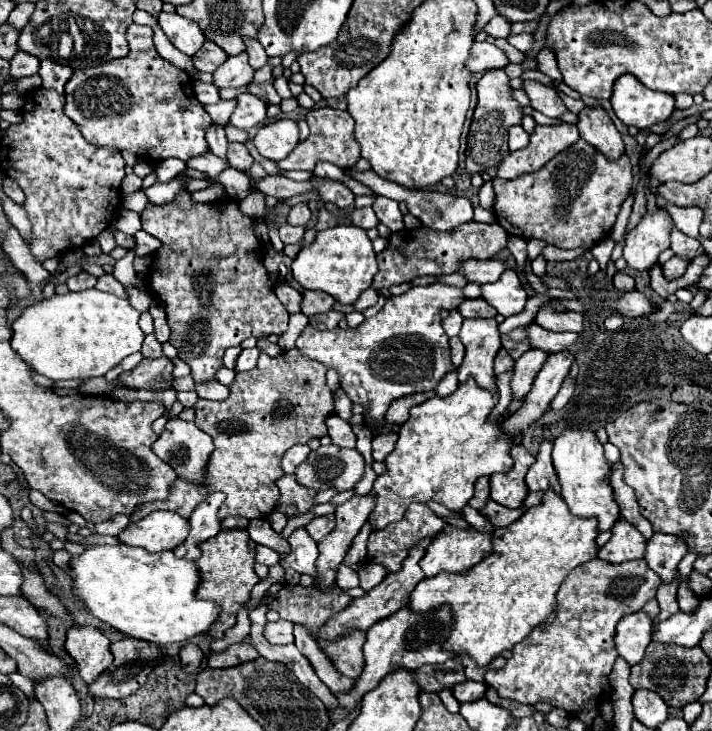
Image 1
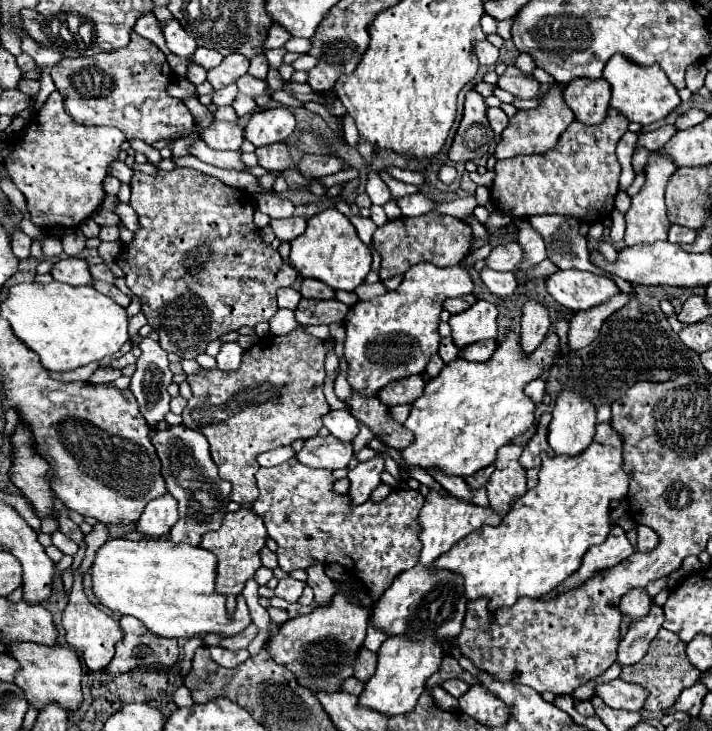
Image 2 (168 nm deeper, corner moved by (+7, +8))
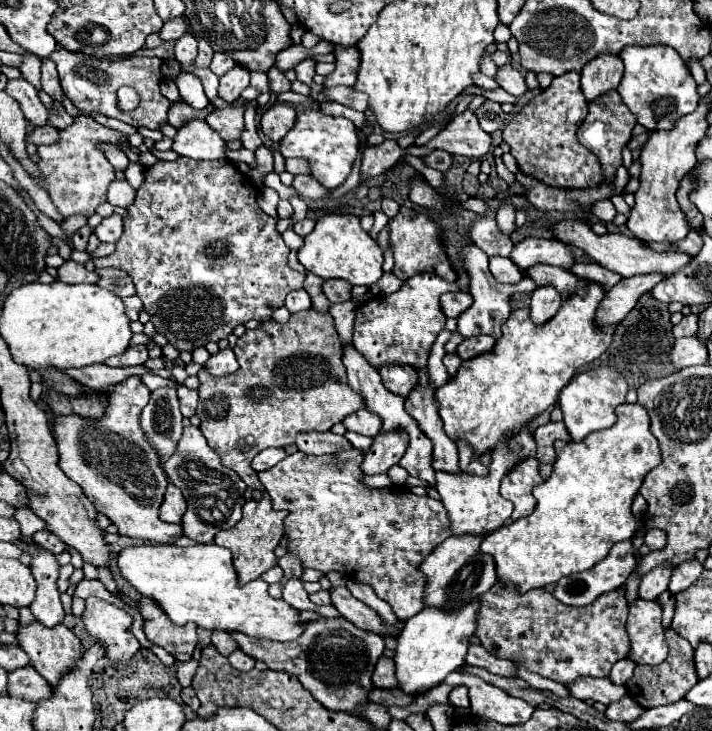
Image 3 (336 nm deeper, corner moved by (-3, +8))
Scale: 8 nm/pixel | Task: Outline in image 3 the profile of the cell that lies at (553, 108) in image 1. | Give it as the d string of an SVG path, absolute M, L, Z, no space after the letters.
M500 67L498 75L496 75L496 81L498 81L498 85L500 85L504 91L508 91L510 95L522 97L522 95L528 93L528 85L526 85L524 77L522 77L516 69L512 69L512 67Z

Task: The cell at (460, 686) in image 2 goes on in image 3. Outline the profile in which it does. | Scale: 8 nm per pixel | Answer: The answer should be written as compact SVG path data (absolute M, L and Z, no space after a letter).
M458 685L450 691L450 703L456 707L468 707L468 689L464 685Z

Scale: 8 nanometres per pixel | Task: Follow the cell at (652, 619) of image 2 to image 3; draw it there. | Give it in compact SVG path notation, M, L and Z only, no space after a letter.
M624 657L622 661L618 661L618 663L612 667L610 679L612 679L614 683L626 683L626 681L632 677L632 671L634 671L636 665L638 665L638 663L634 663L632 659Z

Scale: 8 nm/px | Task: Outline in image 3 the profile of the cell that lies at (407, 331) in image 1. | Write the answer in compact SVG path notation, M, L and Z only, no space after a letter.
M418 273L404 281L402 289L392 295L378 295L356 307L354 349L374 367L410 365L422 369L428 363L430 349L438 333L446 327L446 315L440 305L440 295L458 291L458 283L444 281L436 273Z

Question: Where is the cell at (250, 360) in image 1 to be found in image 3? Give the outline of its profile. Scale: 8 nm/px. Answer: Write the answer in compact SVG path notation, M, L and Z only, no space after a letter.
M228 347L228 349L222 349L216 355L212 355L204 367L212 375L228 375L228 373L234 373L238 369L238 361L236 361L234 351Z

